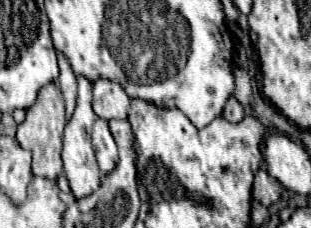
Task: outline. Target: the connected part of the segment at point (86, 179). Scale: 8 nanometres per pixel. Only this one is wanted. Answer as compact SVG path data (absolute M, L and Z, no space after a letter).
M79 76L77 82L79 82L77 108L73 112L73 118L67 122L65 136L63 136L63 168L65 168L65 176L69 180L69 186L75 194L75 198L85 198L99 188L101 172L99 172L99 166L95 160L95 152L91 148L91 126L93 126L93 120L97 118L91 108L91 86L93 84L85 76Z

